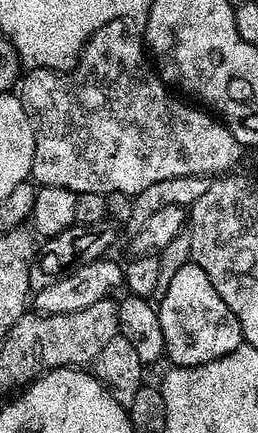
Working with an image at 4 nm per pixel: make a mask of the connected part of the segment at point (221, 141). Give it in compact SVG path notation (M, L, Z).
M125 19L100 26L82 49L78 63L66 72L31 68L21 77L20 99L34 122L34 157L30 175L35 185L64 186L77 193L105 196L110 191L120 191L133 197L155 182L164 182L164 178L210 178L233 169L230 167L237 162L240 151L238 139L226 129L221 119L185 99L177 100L169 92L167 81L158 75L147 53L143 37L139 33L137 36L130 24L131 21Z

